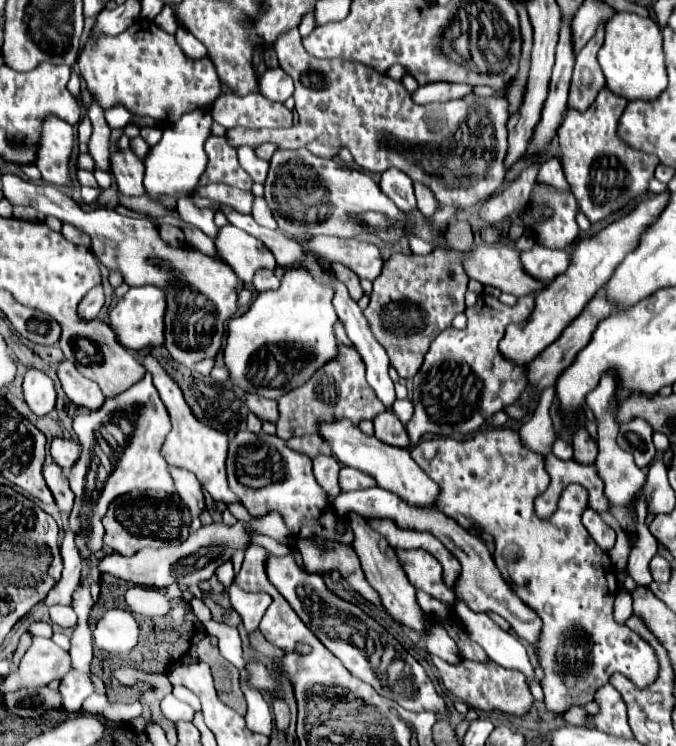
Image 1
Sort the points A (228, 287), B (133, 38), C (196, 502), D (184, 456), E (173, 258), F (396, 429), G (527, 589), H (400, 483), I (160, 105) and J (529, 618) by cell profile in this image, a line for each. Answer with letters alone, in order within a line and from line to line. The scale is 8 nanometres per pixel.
A E
B I
C
D
F
G
H
J

